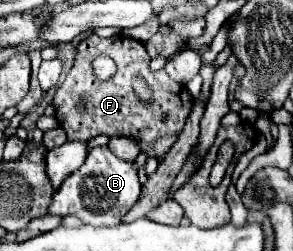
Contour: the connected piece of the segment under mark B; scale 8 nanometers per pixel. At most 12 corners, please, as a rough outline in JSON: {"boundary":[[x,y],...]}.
{"boundary":[[94,147],[52,215],[114,227],[140,197],[134,161]]}

